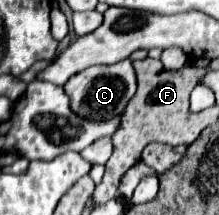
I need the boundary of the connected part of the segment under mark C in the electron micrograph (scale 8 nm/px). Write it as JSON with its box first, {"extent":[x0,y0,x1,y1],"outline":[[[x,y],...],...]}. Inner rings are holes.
{"extent":[64,58,136,122],"outline":[[[126,58],[110,66],[90,66],[88,70],[74,74],[64,84],[64,92],[70,98],[70,108],[74,114],[84,116],[86,120],[94,120],[94,122],[112,120],[124,112],[126,104],[136,94],[136,74],[134,74],[132,62]]]}

